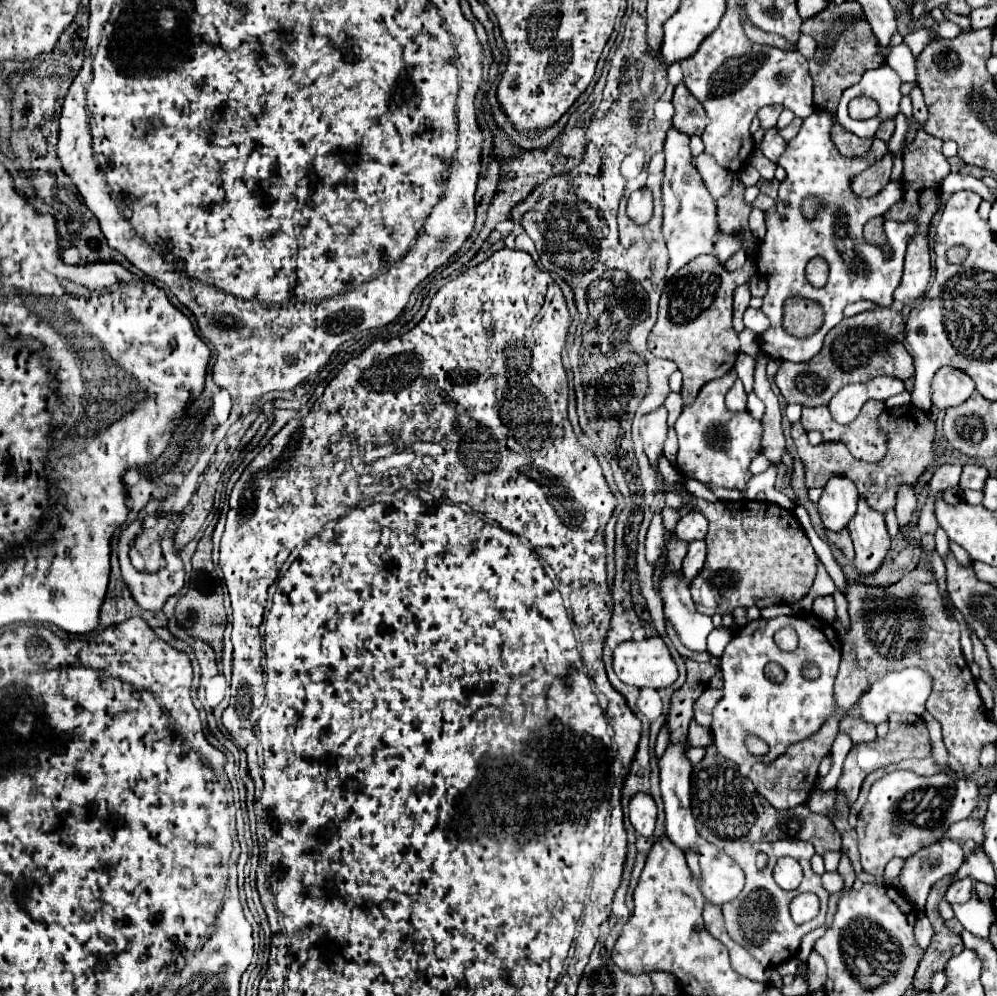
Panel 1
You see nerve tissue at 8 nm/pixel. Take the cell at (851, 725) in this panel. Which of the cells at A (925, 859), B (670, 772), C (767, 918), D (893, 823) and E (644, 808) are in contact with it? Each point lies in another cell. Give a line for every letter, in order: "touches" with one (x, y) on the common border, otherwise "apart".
A: apart
B: apart
C: apart
D: apart
E: apart

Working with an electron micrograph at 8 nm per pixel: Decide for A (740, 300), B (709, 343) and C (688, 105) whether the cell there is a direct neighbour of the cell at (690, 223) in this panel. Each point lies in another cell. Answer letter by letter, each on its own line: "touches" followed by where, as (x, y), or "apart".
A: apart
B: touches (688, 262)
C: touches (680, 130)

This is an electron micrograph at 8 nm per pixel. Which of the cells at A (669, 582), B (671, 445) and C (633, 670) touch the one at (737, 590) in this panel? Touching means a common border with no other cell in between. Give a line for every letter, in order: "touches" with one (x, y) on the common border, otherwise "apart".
A: touches (694, 603)
B: touches (665, 440)
C: apart

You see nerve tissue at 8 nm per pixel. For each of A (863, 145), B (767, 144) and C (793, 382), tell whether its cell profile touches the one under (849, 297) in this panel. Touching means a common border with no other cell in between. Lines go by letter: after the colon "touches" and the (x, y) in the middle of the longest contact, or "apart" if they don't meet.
A: touches (854, 134)
B: touches (782, 152)
C: touches (819, 349)

